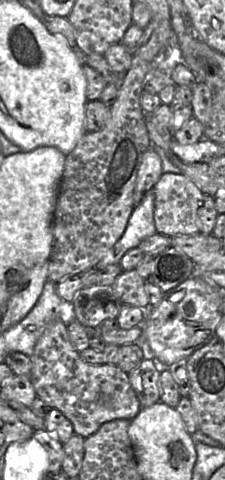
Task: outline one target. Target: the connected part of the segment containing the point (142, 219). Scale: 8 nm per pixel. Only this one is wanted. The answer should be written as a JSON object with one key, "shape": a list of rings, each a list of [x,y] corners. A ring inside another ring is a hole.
{"shape":[[[152,189],[135,206],[122,236],[94,268],[102,270],[108,265],[119,264],[128,250],[138,248],[144,239],[158,233],[154,222],[154,206],[155,195]]]}

